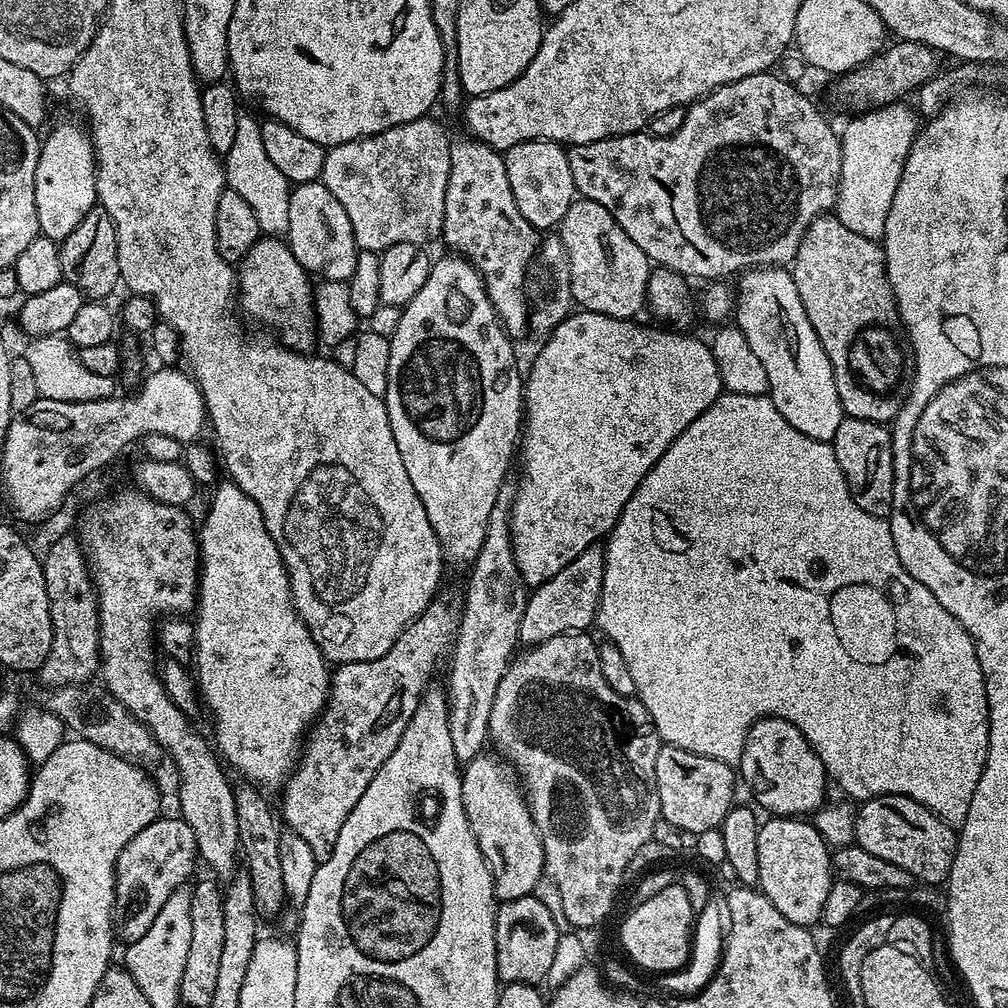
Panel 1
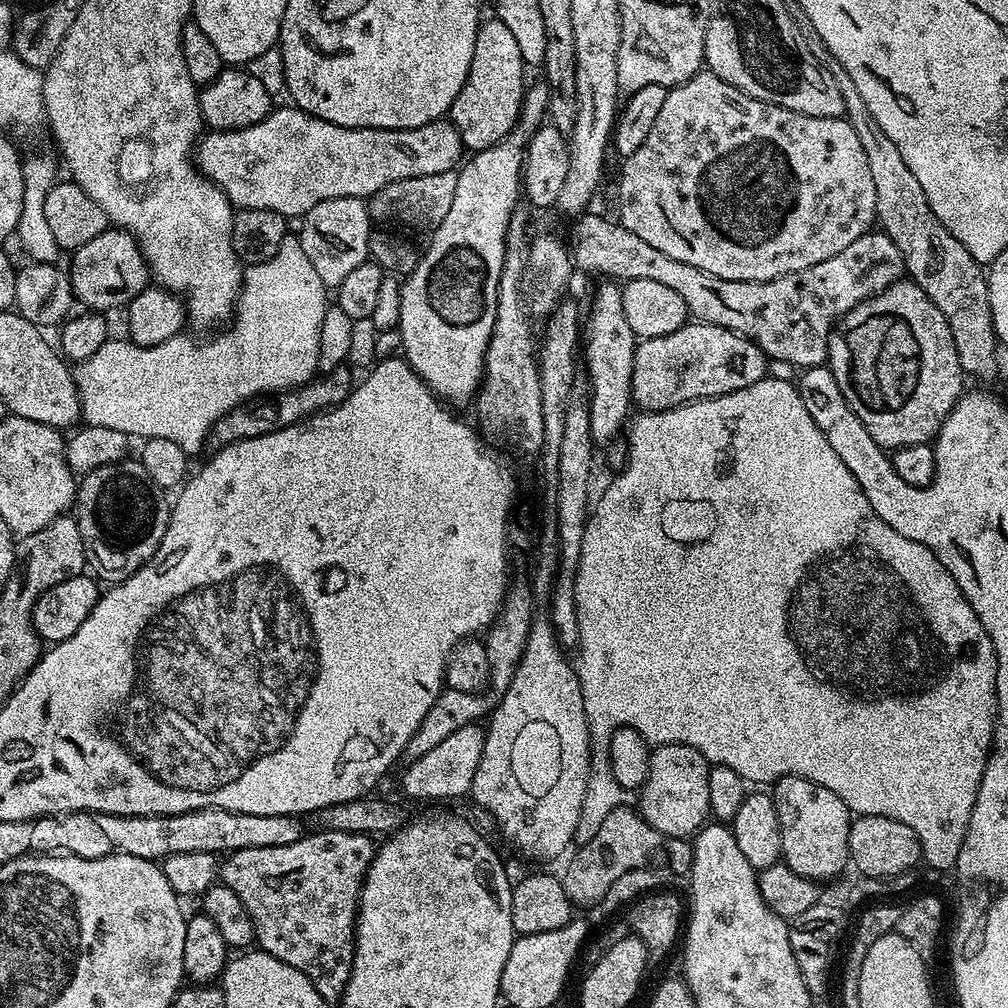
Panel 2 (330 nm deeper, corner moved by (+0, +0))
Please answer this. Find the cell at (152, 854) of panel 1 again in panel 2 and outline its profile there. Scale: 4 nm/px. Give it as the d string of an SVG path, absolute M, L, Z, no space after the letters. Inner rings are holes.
M316 830L313 833L313 836L312 833L304 835L298 842L290 842L290 846L258 846L250 850L238 850L231 853L225 859L228 861L225 864L223 861L219 865L218 876L222 883L230 886L230 890L234 890L234 894L238 894L238 898L242 898L242 906L246 906L246 910L251 914L259 951L270 953L274 958L286 962L286 966L294 966L298 970L302 970L306 974L306 978L310 978L314 990L318 990L318 994L322 994L324 1000L336 1002L344 995L344 987L352 977L352 963L356 953L356 914L360 911L360 891L364 885L366 874L370 870L370 862L376 857L377 845L372 844L373 837L371 835L363 836L357 832Z

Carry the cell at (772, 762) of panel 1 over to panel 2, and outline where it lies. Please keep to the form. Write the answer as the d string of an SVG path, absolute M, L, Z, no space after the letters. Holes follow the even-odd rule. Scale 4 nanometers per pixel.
M784 776L771 785L770 795L774 810L778 810L778 826L782 834L783 863L794 870L803 880L825 882L836 876L850 864L848 839L853 817L847 806L826 786L818 786L810 778Z

